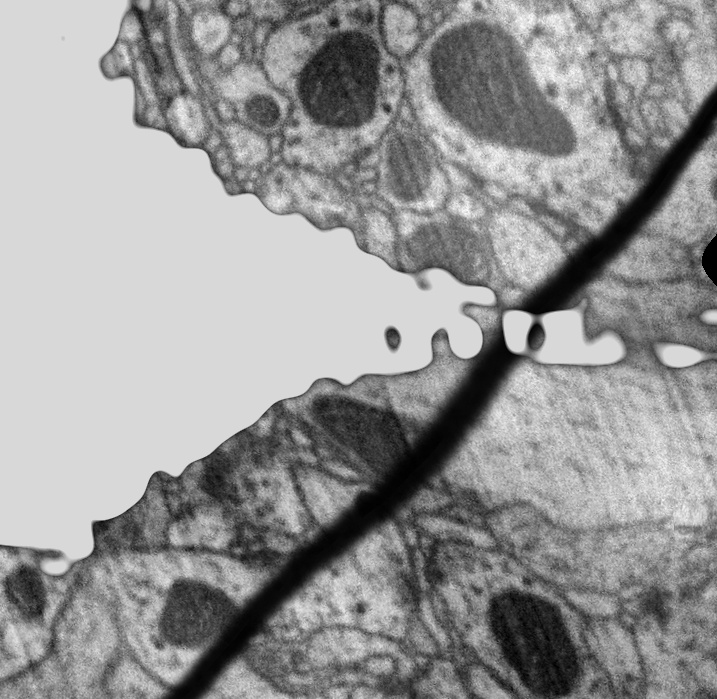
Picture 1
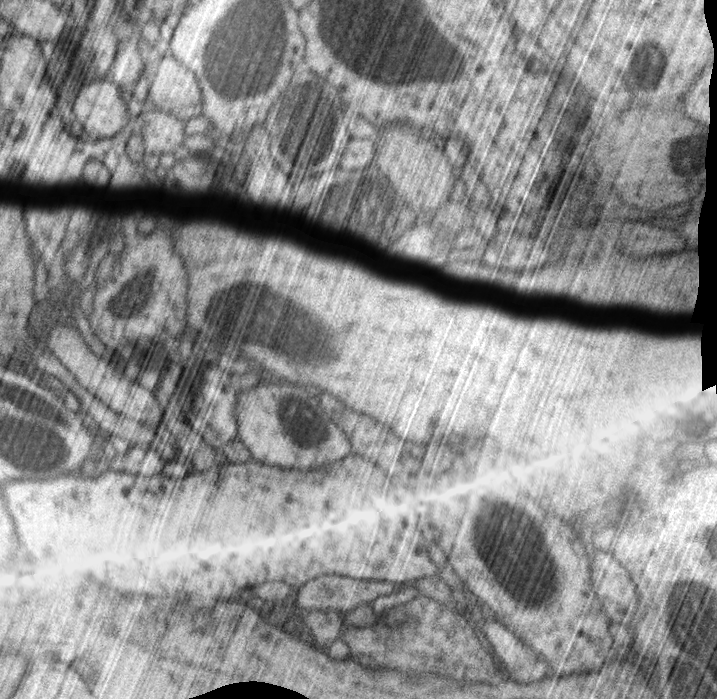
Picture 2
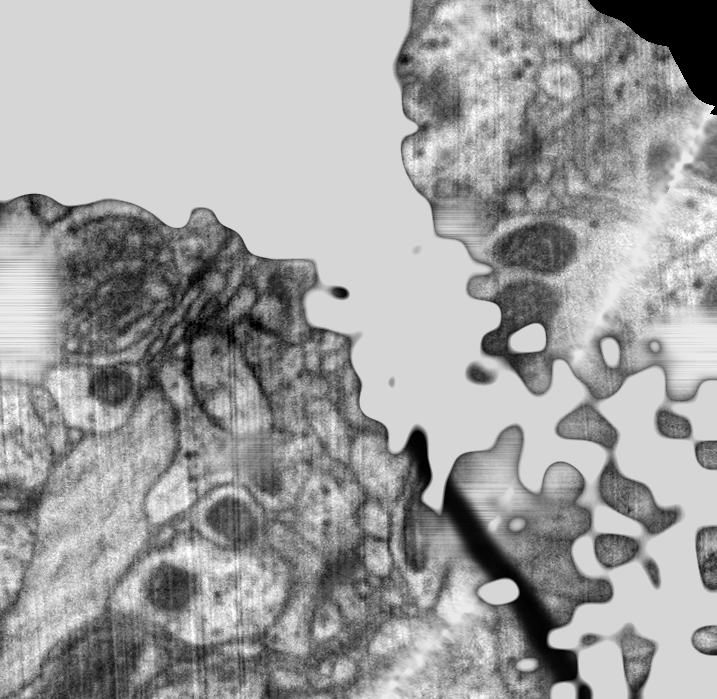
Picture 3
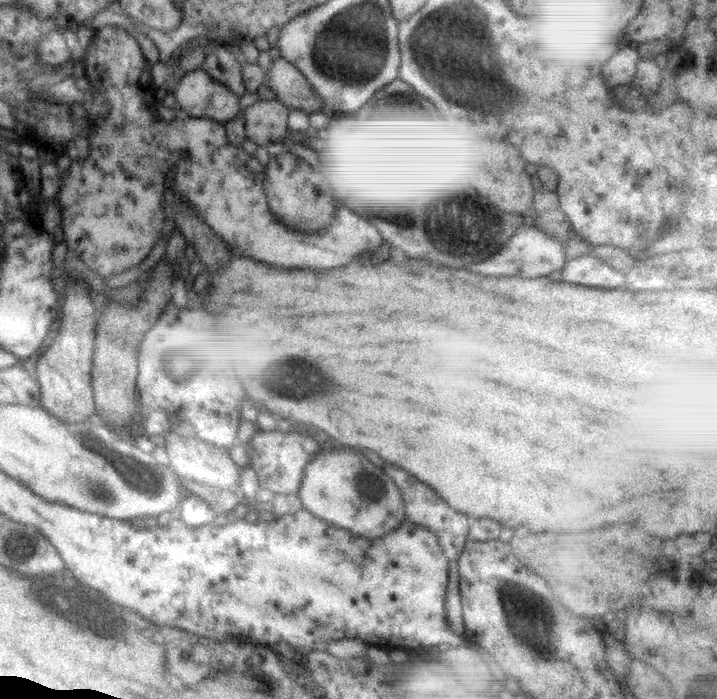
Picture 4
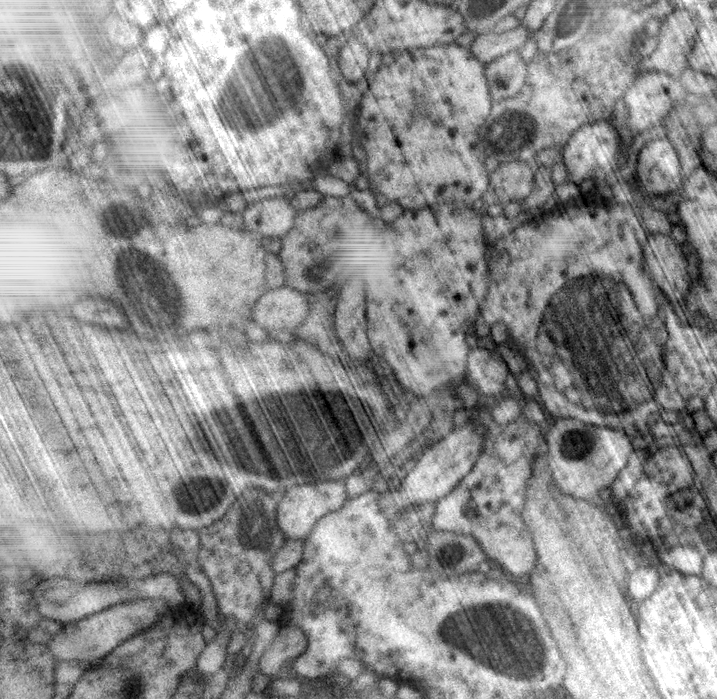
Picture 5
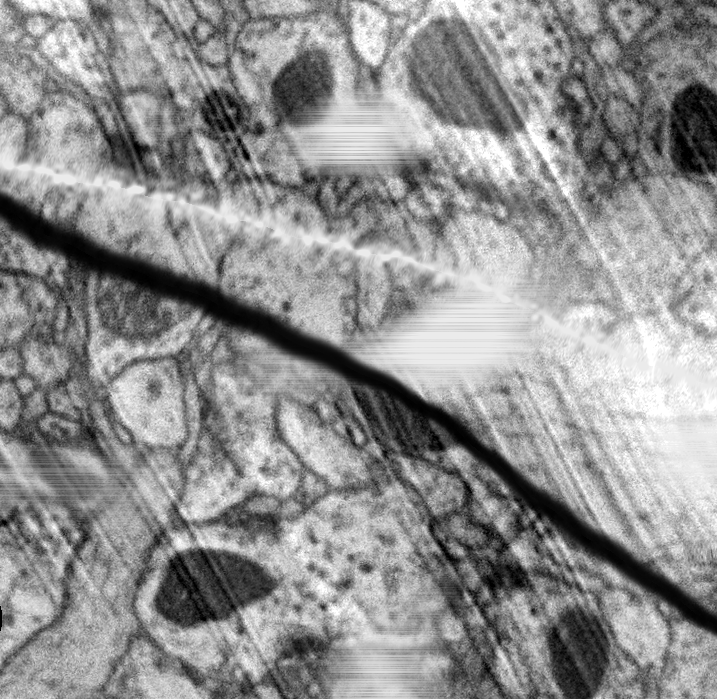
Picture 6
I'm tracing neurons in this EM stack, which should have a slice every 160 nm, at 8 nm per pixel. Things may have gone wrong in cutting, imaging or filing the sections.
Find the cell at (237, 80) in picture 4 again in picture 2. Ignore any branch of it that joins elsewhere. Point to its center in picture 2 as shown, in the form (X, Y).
(127, 65)

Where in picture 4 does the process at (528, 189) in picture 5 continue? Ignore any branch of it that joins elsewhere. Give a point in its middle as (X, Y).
(266, 123)

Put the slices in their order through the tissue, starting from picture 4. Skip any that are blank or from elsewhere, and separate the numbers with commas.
4, 2, 1, 6, 5, 3

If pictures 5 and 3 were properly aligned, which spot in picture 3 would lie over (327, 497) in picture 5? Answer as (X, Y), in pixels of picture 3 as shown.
(364, 469)

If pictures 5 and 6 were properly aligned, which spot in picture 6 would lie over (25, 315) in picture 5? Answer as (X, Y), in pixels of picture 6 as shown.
(675, 334)

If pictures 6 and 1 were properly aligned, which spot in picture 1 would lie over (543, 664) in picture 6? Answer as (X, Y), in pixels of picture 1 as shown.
(504, 662)

